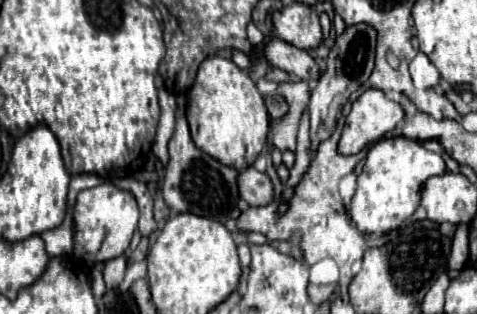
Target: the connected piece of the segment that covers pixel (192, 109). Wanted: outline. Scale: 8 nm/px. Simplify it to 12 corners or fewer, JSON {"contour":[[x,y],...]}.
{"contour":[[200,63],[186,119],[194,145],[238,171],[270,129],[250,75]]}

